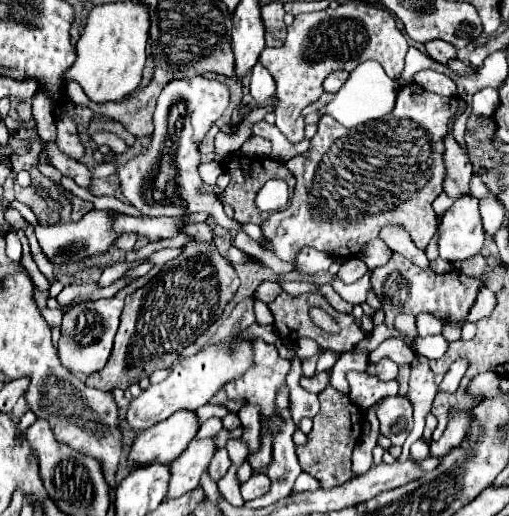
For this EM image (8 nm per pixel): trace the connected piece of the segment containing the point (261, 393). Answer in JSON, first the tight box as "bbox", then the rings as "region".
{"bbox":[225,332,289,434],"region":[[[247,332],[239,334],[241,340],[247,338],[247,342],[251,342],[253,346],[253,366],[251,370],[247,370],[243,376],[231,380],[225,384],[225,392],[229,398],[243,398],[247,404],[259,404],[261,406],[261,414],[269,420],[269,426],[271,426],[271,434],[275,434],[277,426],[279,426],[279,418],[275,416],[275,392],[281,384],[285,384],[285,376],[289,372],[289,360],[283,360],[279,354],[277,354],[277,348],[273,344],[267,344],[263,342],[261,338],[255,338]]]}

